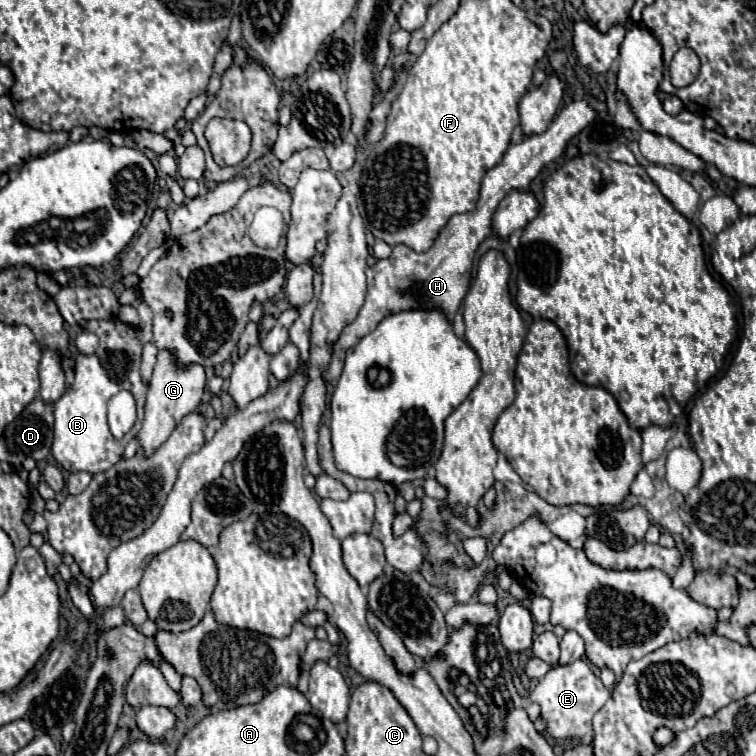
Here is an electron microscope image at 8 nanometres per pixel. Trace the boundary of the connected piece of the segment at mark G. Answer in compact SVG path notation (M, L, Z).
M159 352L157 354L157 366L153 370L153 378L149 384L149 392L147 392L147 402L145 402L145 418L143 418L143 426L137 434L137 442L139 442L139 450L145 456L151 456L169 436L171 430L175 430L175 426L181 422L181 418L185 414L191 414L197 410L201 396L205 390L205 370L203 366L189 366L185 370L175 368L173 364L173 354L171 352Z

